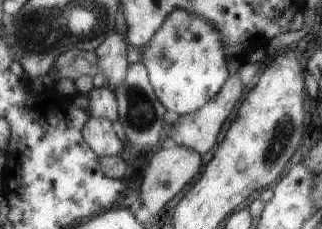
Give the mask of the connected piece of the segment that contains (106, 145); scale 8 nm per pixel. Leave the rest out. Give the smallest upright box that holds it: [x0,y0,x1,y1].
[84,117,125,157]

